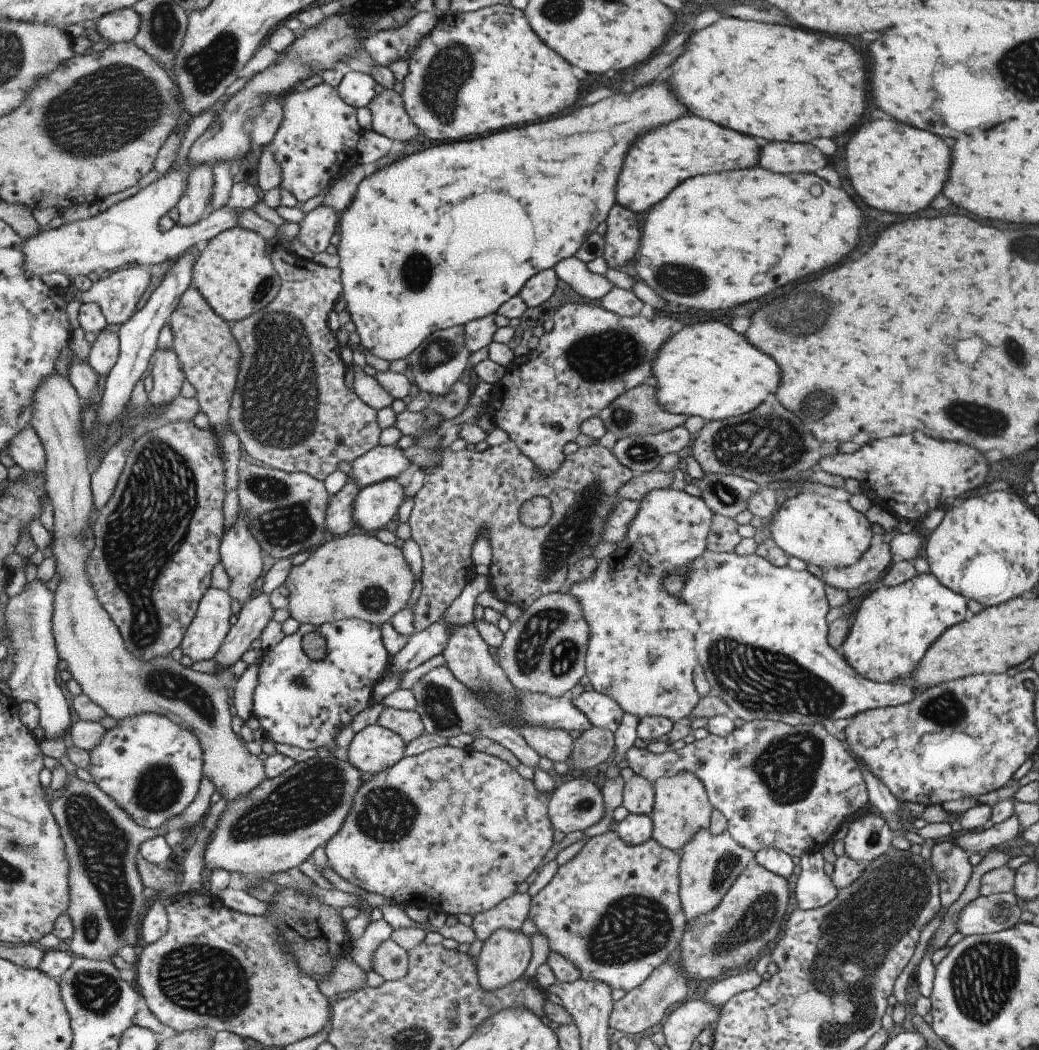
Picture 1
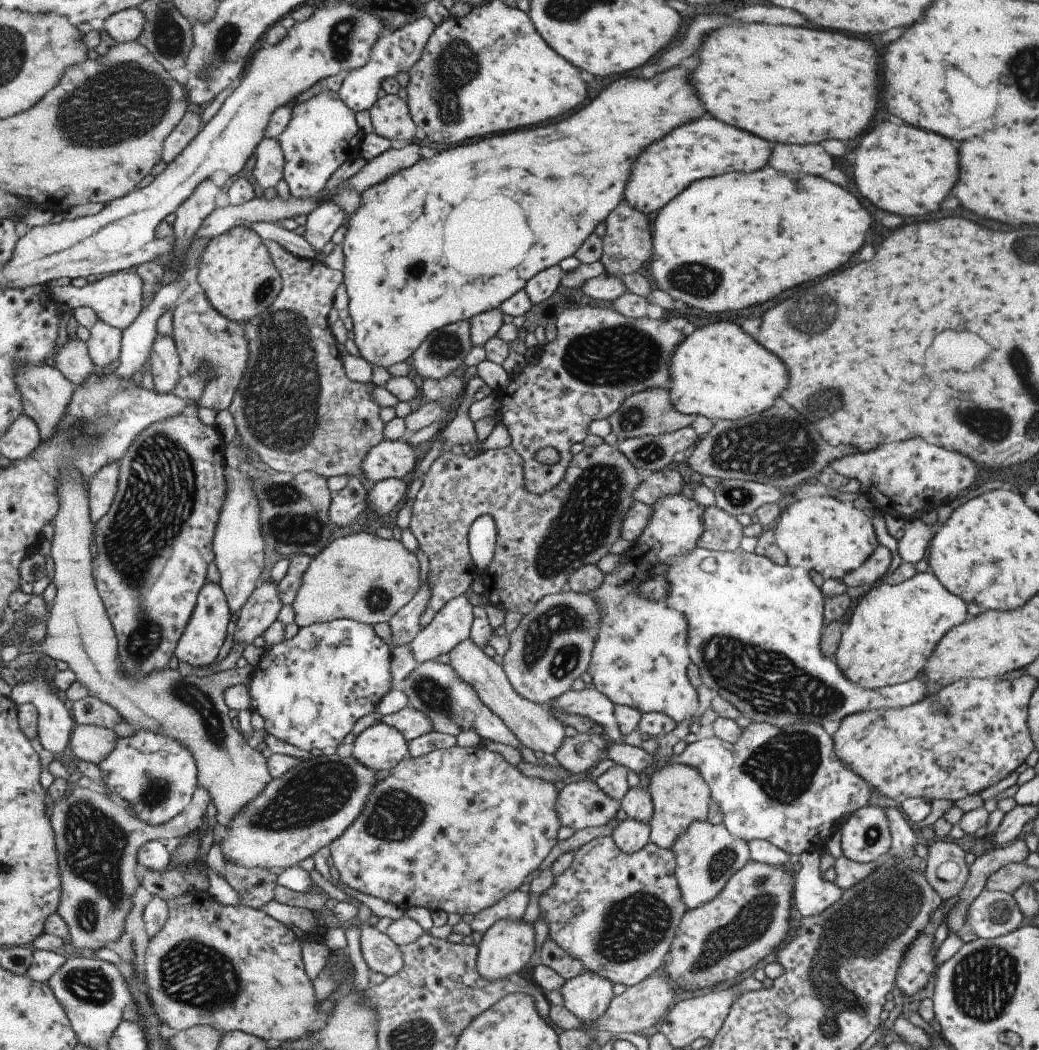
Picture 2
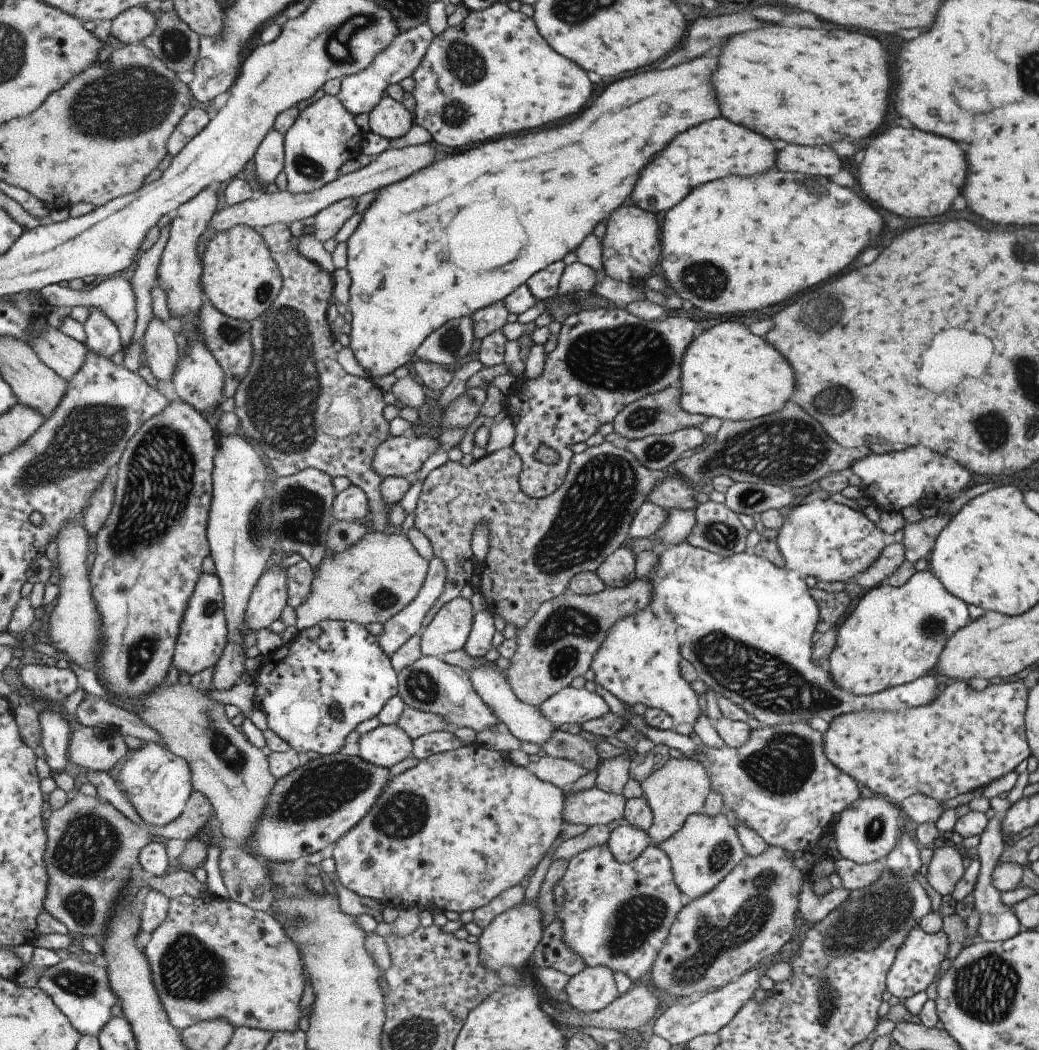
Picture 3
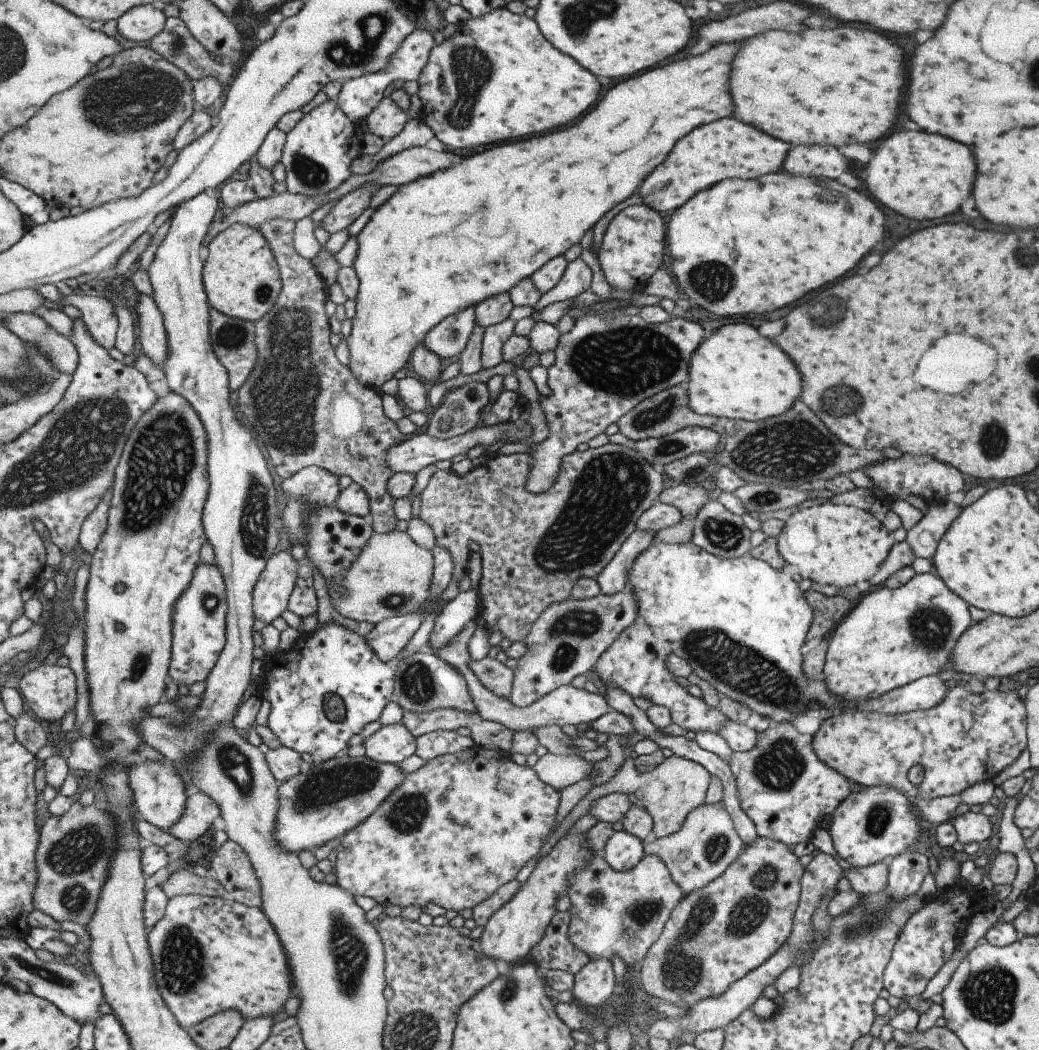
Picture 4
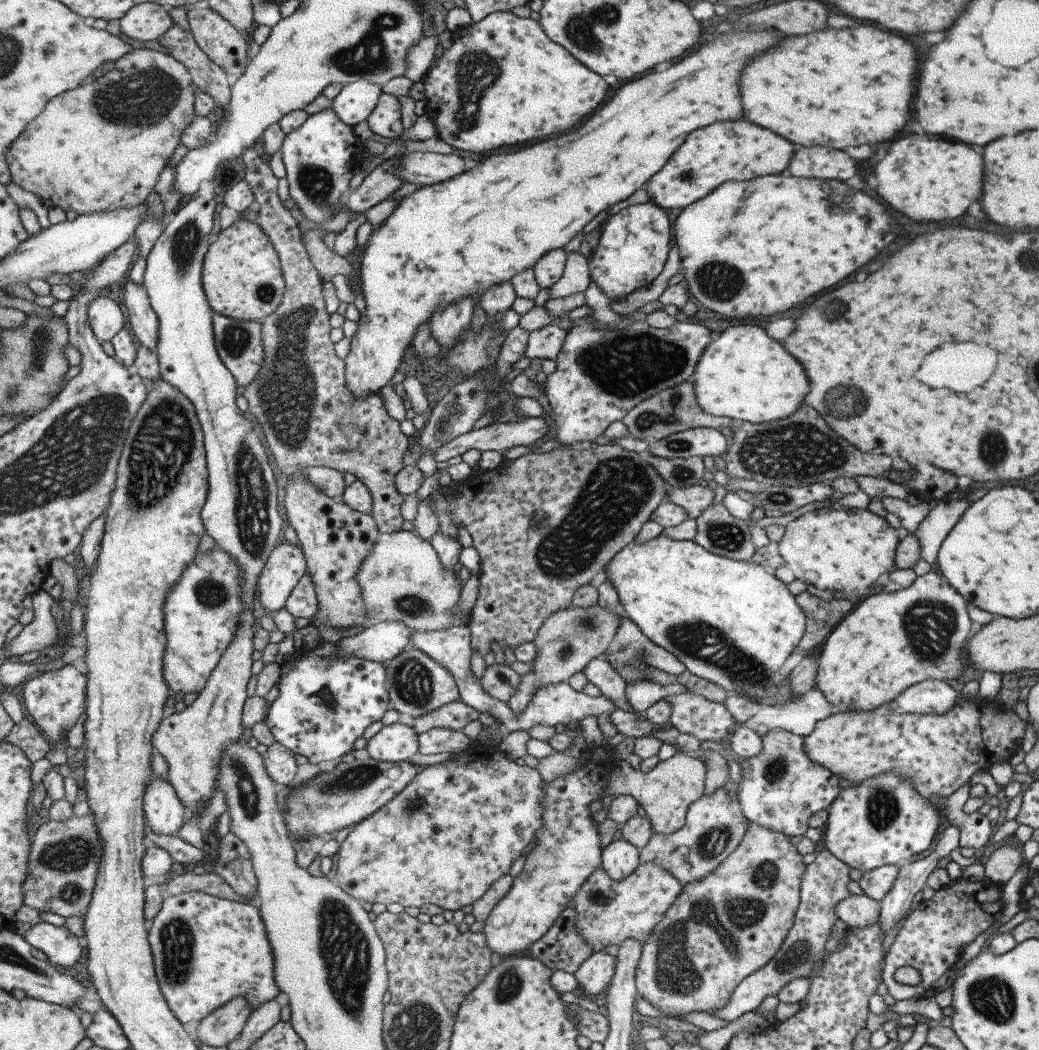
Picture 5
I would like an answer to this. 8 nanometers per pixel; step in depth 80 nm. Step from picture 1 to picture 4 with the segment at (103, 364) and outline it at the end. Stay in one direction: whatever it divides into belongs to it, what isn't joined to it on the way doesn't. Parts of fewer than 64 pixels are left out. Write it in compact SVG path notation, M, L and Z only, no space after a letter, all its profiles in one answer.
M72 292L52 303L58 306L76 306L82 312L83 320L95 340L107 350L116 346L120 322L116 308L107 297L86 296Z

